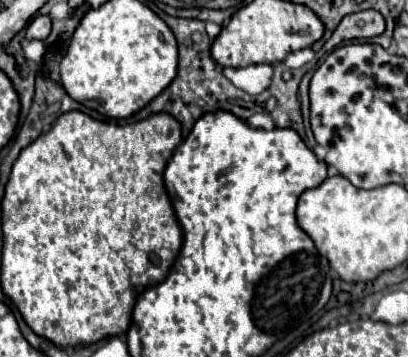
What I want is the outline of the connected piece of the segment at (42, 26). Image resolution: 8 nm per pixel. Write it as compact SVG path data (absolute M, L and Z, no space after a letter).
M36 16L26 28L26 38L36 38L36 40L46 40L52 30L52 20L50 16Z

